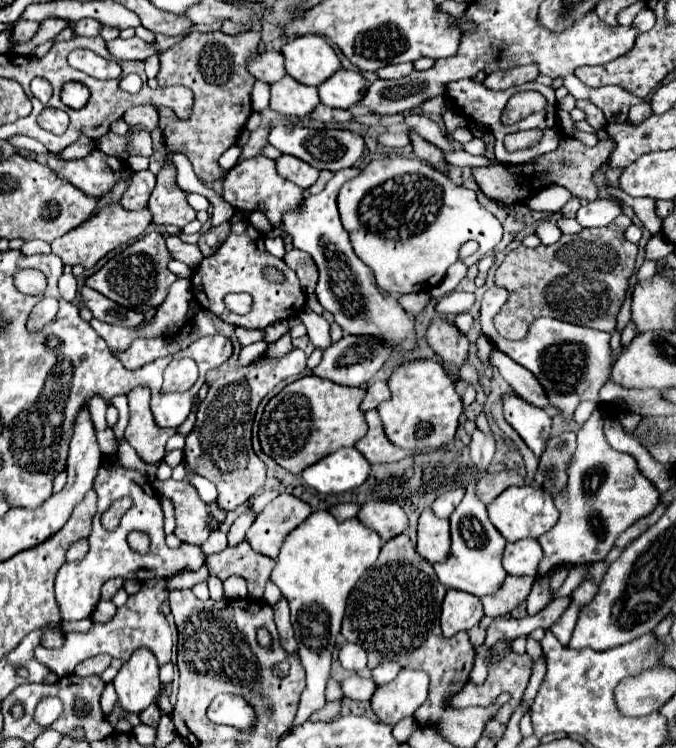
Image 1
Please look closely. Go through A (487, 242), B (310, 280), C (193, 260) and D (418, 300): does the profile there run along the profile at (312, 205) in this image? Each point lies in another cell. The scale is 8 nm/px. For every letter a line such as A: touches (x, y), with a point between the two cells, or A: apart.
A: touches (350, 241)
B: touches (313, 261)
C: apart
D: touches (403, 308)

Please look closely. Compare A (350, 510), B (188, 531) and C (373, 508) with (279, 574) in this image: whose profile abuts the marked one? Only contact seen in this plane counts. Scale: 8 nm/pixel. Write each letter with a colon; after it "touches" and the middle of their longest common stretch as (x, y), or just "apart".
A: touches (337, 518)
B: apart
C: touches (370, 528)

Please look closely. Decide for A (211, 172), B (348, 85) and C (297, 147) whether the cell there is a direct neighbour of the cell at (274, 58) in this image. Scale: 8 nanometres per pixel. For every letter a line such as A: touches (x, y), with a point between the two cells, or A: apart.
A: touches (248, 63)
B: apart
C: apart

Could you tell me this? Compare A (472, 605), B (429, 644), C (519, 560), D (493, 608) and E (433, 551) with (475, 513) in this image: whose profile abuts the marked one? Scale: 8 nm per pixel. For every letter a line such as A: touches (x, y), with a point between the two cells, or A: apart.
A: touches (464, 591)
B: touches (438, 577)
C: touches (502, 559)
D: touches (497, 588)
E: touches (450, 544)

